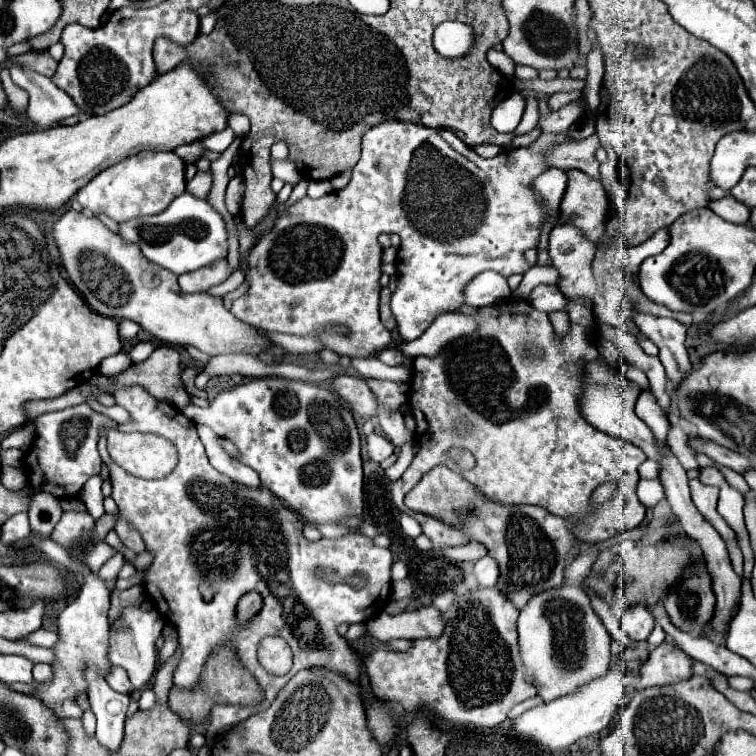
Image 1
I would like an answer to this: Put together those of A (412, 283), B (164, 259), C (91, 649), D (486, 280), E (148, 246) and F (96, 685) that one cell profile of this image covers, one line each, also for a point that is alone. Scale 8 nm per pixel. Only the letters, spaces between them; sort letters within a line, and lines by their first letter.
A
B E
C
D
F

